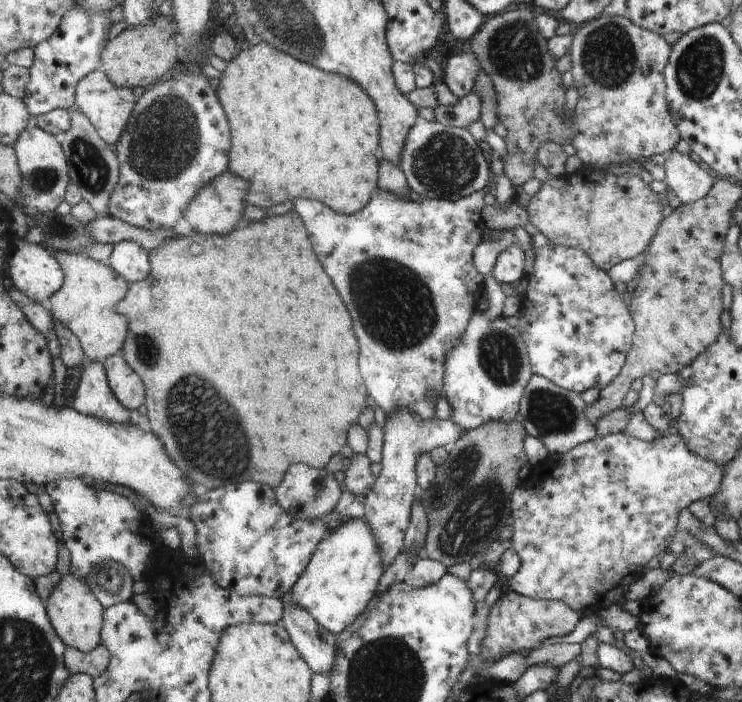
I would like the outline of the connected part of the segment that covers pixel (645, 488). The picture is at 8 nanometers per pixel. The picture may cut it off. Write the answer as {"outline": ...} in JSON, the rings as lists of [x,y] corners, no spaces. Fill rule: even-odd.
{"outline":[[[623,432],[610,434],[606,438],[597,438],[596,436],[592,441],[579,444],[570,452],[559,454],[557,466],[556,462],[551,461],[552,457],[551,454],[546,458],[550,466],[546,468],[538,484],[519,486],[515,488],[512,495],[511,516],[514,533],[511,547],[516,551],[516,554],[519,554],[521,565],[514,576],[505,580],[505,584],[510,590],[521,595],[536,597],[537,599],[557,600],[576,611],[592,611],[595,614],[615,604],[618,598],[625,596],[633,582],[644,576],[648,560],[652,560],[654,556],[664,552],[668,548],[668,544],[672,542],[672,536],[674,536],[674,532],[677,532],[676,518],[679,518],[678,512],[686,510],[696,500],[710,499],[714,495],[718,495],[726,472],[726,468],[722,468],[716,461],[705,459],[693,453],[680,434],[658,436],[653,441],[642,441]]]}

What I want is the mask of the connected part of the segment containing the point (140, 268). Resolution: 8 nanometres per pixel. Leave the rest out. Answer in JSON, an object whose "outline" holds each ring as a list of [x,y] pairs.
{"outline":[[[120,241],[113,246],[110,266],[128,283],[143,281],[151,274],[151,260],[136,241]]]}

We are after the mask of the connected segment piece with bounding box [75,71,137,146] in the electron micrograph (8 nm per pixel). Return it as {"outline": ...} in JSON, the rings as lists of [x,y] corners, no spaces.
{"outline":[[[92,71],[78,84],[75,91],[75,101],[82,111],[94,125],[98,134],[107,145],[114,146],[119,142],[120,135],[123,134],[124,127],[127,126],[128,119],[131,118],[134,110],[134,96],[130,88],[120,88],[112,82],[104,71]]]}

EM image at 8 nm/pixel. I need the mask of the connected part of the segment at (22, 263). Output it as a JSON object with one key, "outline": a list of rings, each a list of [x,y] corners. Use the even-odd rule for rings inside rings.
{"outline":[[[18,239],[6,273],[10,284],[31,301],[46,304],[62,288],[63,267],[42,244]]]}

